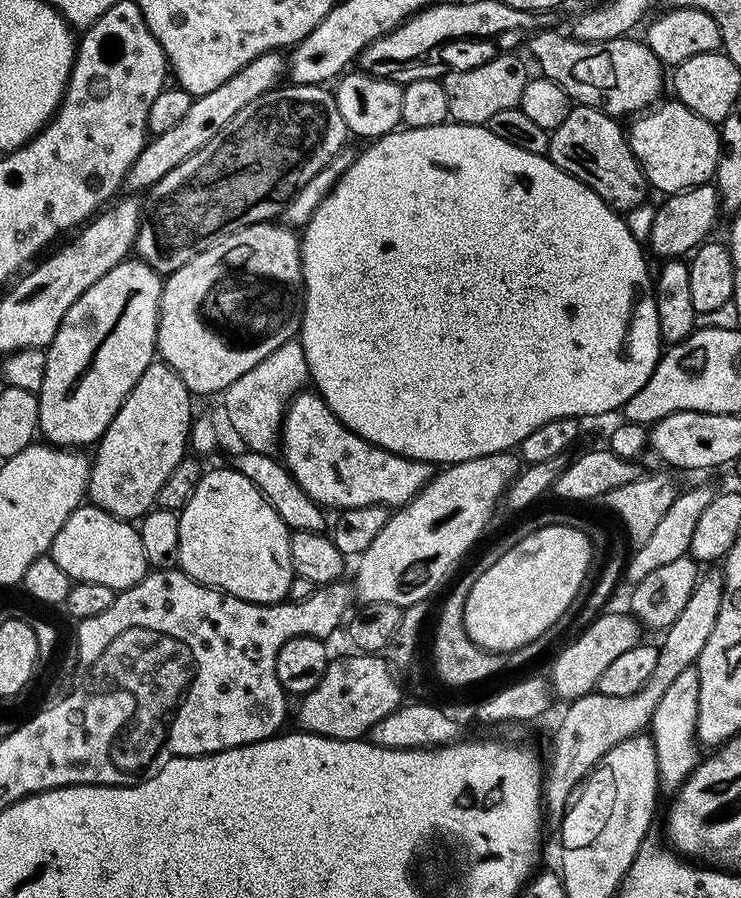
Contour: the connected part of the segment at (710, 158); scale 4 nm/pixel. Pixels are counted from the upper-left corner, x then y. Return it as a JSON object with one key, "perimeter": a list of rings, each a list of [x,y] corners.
{"perimeter":[[[668,99],[637,115],[631,121],[632,129],[629,127],[626,132],[628,145],[638,158],[649,185],[655,191],[657,188],[660,194],[680,192],[684,188],[709,183],[715,177],[722,151],[720,128],[717,125],[694,114],[694,110],[679,100]]]}

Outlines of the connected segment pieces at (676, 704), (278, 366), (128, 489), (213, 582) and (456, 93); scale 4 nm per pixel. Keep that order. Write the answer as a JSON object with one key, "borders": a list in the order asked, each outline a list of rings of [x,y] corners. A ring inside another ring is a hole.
{"borders":[[[[693,666],[683,670],[674,679],[674,683],[662,694],[662,702],[658,702],[658,710],[654,710],[650,725],[650,739],[657,755],[657,778],[659,787],[666,790],[679,789],[680,785],[692,775],[702,759],[702,745],[696,738],[698,726],[698,672]]],[[[291,340],[224,390],[222,399],[226,420],[247,449],[268,452],[275,445],[288,405],[309,378],[304,348],[299,341]]],[[[152,363],[95,445],[96,457],[91,457],[88,469],[87,499],[111,516],[129,522],[139,521],[152,511],[159,490],[189,451],[192,400],[193,393],[170,365]]],[[[232,466],[212,468],[209,472],[207,469],[178,515],[178,567],[191,580],[255,604],[278,604],[287,597],[294,575],[290,558],[290,529],[250,478],[244,477]]],[[[496,54],[493,60],[485,64],[476,64],[473,68],[464,68],[461,72],[448,72],[442,76],[446,90],[446,106],[448,115],[458,124],[487,125],[494,114],[502,110],[510,110],[519,105],[522,90],[526,90],[526,82],[530,79],[530,71],[516,54]]]]}

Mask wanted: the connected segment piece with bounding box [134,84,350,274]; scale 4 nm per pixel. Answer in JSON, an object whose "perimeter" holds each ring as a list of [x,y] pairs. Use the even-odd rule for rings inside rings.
{"perimeter":[[[292,84],[287,86],[288,88],[284,87],[277,86],[272,91],[254,98],[254,102],[250,102],[250,106],[242,106],[242,110],[238,110],[238,114],[234,114],[234,118],[230,118],[230,122],[226,122],[226,126],[222,126],[222,130],[218,130],[218,134],[214,134],[214,138],[210,138],[210,142],[206,142],[206,146],[202,146],[194,154],[190,154],[190,158],[186,158],[186,162],[178,162],[178,166],[174,166],[174,170],[170,170],[153,188],[148,189],[146,193],[148,201],[145,199],[142,204],[140,229],[136,232],[134,252],[155,272],[167,274],[186,266],[186,262],[190,262],[190,258],[202,254],[202,250],[209,248],[220,237],[229,236],[231,232],[236,232],[240,228],[251,224],[275,221],[283,213],[286,205],[292,201],[294,194],[298,194],[298,190],[302,190],[302,186],[306,186],[306,182],[310,182],[310,178],[314,178],[314,174],[318,174],[318,170],[322,170],[322,166],[326,166],[337,154],[345,151],[347,144],[344,143],[350,140],[350,133],[346,122],[342,122],[342,114],[338,114],[335,95],[327,87],[318,84]]]}

